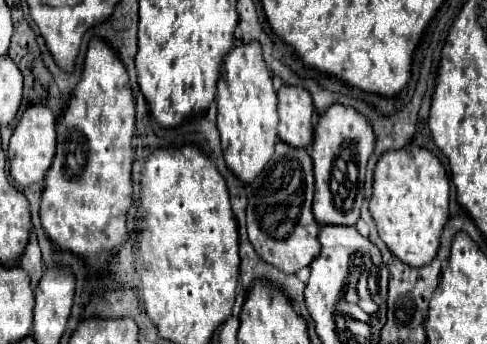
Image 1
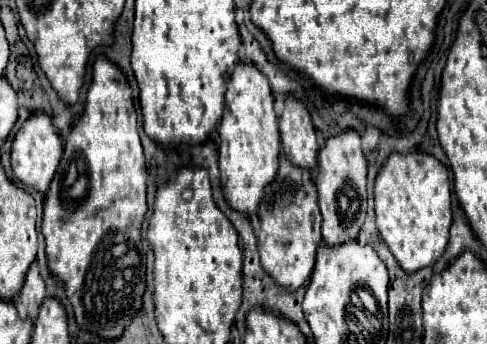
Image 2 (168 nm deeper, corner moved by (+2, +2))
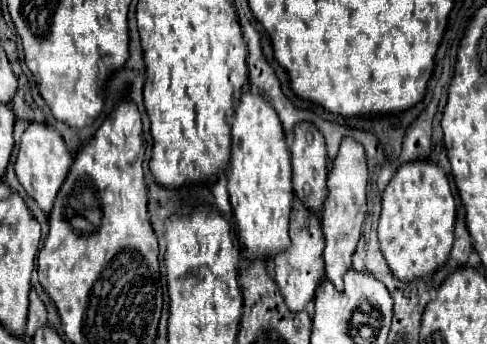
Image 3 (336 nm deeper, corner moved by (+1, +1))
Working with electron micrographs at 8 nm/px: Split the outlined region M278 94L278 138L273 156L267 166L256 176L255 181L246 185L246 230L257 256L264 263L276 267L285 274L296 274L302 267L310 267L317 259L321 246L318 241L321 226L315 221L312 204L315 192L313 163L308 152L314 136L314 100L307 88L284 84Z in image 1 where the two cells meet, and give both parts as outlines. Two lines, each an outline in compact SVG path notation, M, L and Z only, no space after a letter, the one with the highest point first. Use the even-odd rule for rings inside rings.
M284 84L278 94L278 138L297 149L309 150L314 136L314 100L307 88Z
M277 142L271 160L268 160L255 181L246 185L248 240L264 263L285 274L296 274L302 267L310 267L321 251L318 241L321 226L315 221L312 210L314 192L310 153L282 142Z

